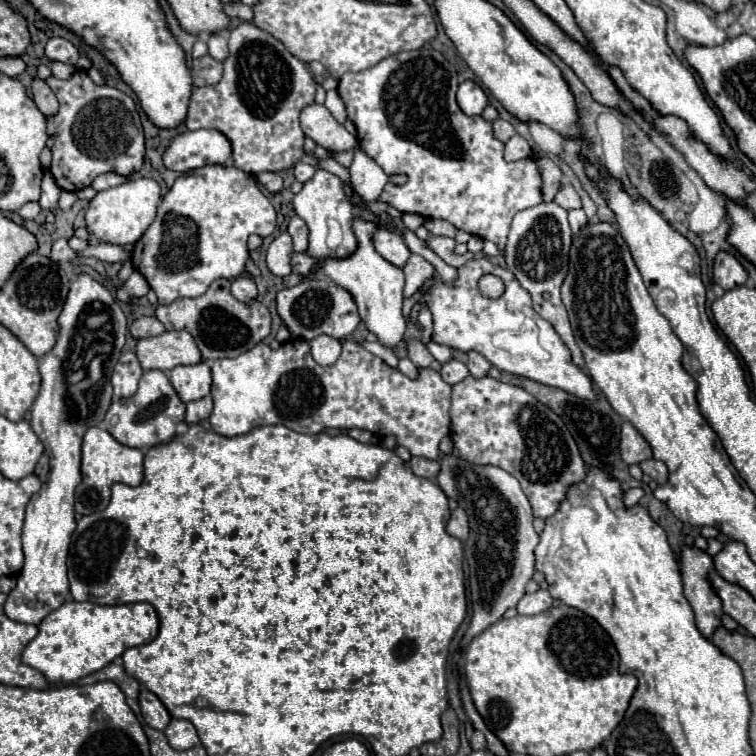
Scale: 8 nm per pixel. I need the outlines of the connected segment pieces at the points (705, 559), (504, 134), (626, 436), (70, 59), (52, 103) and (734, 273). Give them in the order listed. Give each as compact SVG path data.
M682 548L682 580L684 596L690 602L696 628L704 638L712 638L714 630L722 624L722 602L714 594L706 574L714 568L712 558L698 548Z
M500 118L492 122L492 128L494 128L494 136L496 136L500 142L508 142L508 140L516 134L514 126L512 126L510 122L506 122L506 120L500 120Z
M622 424L622 434L620 434L620 450L622 450L622 460L626 464L640 464L646 458L652 458L652 448L644 440L644 436L630 424Z
M50 38L46 44L46 56L54 62L64 62L64 64L76 64L78 62L78 50L72 42L64 38Z
M34 78L32 80L32 92L34 92L34 102L38 106L38 110L48 118L48 116L54 116L58 112L58 100L54 96L54 92L50 90L50 86L40 80L40 78Z
M718 252L714 260L714 282L724 290L732 290L746 282L746 270L742 264L728 252Z

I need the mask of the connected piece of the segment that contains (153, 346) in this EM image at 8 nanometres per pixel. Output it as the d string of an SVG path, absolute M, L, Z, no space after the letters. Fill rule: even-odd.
M186 330L164 332L154 338L138 340L136 356L144 370L162 372L170 372L176 366L194 366L202 362L202 354Z

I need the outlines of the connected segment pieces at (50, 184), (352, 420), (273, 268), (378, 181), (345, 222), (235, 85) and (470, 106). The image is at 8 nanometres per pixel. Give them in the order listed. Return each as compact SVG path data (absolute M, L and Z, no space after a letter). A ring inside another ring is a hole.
M46 172L44 174L44 180L42 180L42 196L40 196L40 206L42 210L56 210L58 206L58 198L60 198L60 188L58 184L54 182L52 174Z
M288 340L278 350L270 350L264 342L260 342L258 346L254 346L246 354L240 354L238 358L220 358L220 360L214 360L210 364L210 370L212 370L212 400L214 400L214 410L210 414L210 426L220 436L242 436L242 434L248 434L252 428L266 426L266 424L284 424L286 428L290 428L294 432L302 432L302 434L320 434L326 428L340 428L340 430L362 428L362 430L368 430L368 432L380 434L380 436L392 434L392 436L396 436L398 446L404 446L412 456L436 460L440 456L440 448L438 448L440 440L450 434L450 414L448 414L448 410L450 410L450 386L442 380L442 376L438 372L434 372L434 370L420 370L420 378L418 380L410 380L402 372L392 370L382 358L378 358L378 356L370 354L368 350L364 350L356 340L344 340L342 342L342 354L340 354L338 362L334 366L328 366L328 368L322 368L320 364L314 362L314 358L310 356L308 342Z
M282 232L268 246L266 264L268 264L270 272L274 272L276 276L286 276L284 268L290 268L290 254L292 254L292 238L288 232Z
M358 150L354 154L352 166L350 170L350 182L354 186L354 190L366 200L366 202L378 202L382 188L387 182L397 185L403 185L407 182L406 176L399 174L396 176L388 176L384 174L384 170L370 158L366 156L362 150Z
M316 170L316 174L304 184L304 188L294 196L292 200L296 214L308 224L310 236L308 236L308 248L306 254L316 258L316 260L342 260L354 254L358 248L358 240L354 234L354 214L352 214L352 204L344 192L344 184L338 176L326 172L326 170Z
M248 22L230 32L228 48L230 56L224 62L222 80L192 90L186 126L190 130L216 128L222 132L232 144L234 166L248 174L292 168L304 156L304 132L298 118L302 108L314 102L318 86L314 76L282 42Z
M466 80L466 82L460 84L460 88L458 88L458 106L462 108L464 114L478 116L478 114L482 114L486 104L488 104L488 98L476 82Z

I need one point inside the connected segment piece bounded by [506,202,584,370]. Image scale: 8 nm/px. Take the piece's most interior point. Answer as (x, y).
(538, 248)

